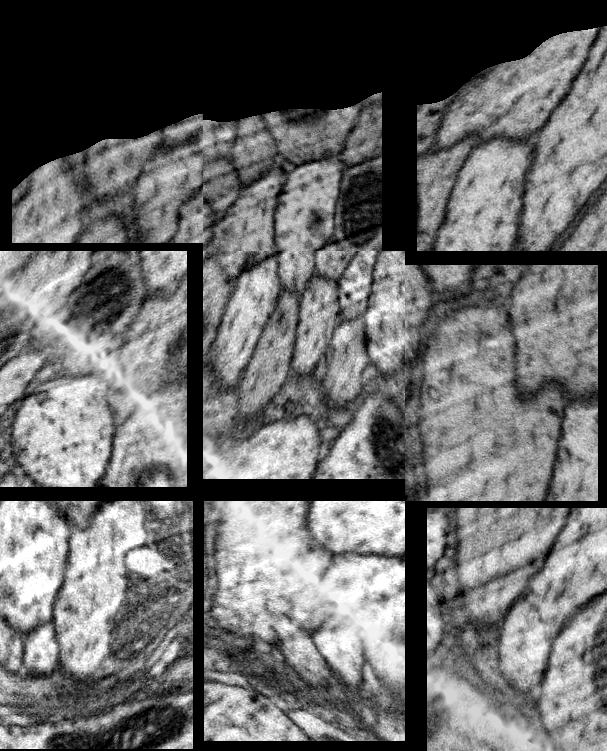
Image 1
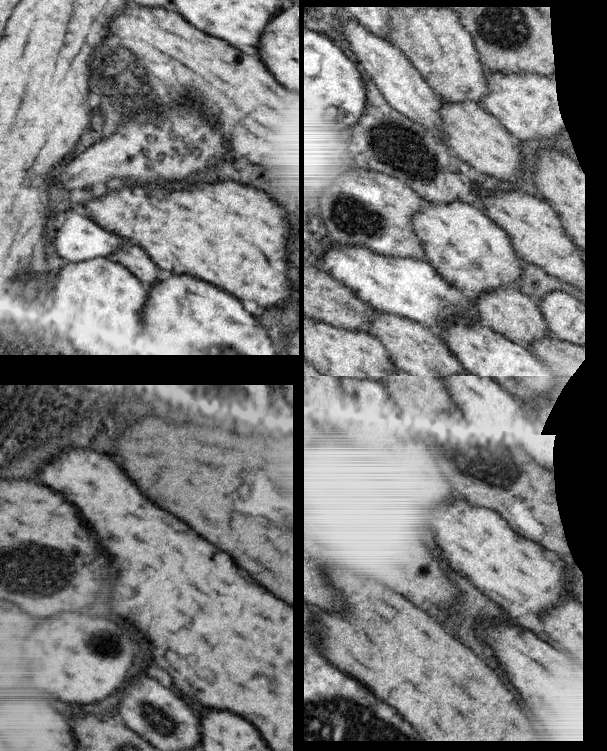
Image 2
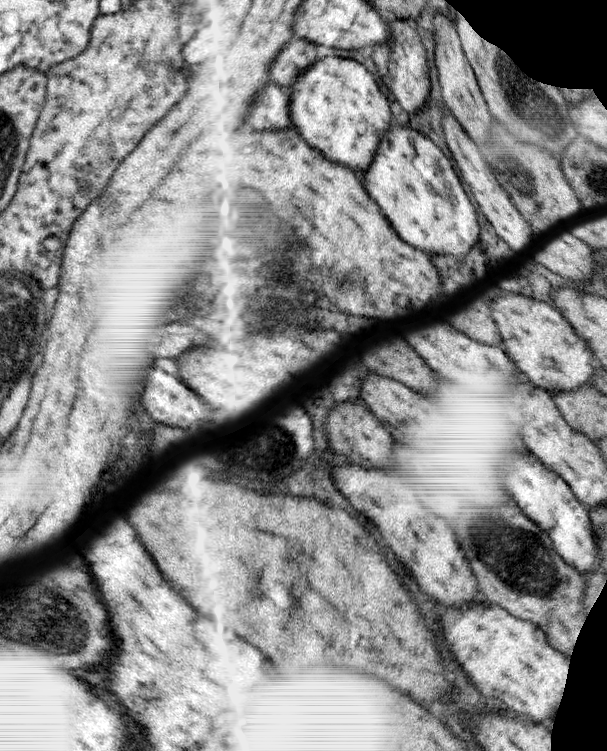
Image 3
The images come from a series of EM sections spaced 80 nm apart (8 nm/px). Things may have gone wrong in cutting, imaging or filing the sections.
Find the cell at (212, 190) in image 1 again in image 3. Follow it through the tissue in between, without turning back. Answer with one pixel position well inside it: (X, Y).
(586, 409)

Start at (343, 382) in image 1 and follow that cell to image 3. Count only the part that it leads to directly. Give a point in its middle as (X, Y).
(352, 430)

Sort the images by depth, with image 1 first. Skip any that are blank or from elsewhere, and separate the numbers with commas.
1, 3, 2

